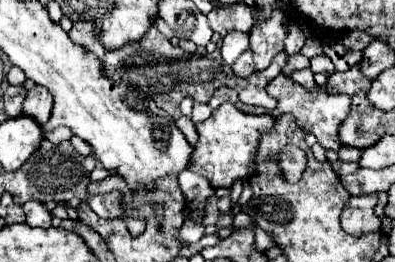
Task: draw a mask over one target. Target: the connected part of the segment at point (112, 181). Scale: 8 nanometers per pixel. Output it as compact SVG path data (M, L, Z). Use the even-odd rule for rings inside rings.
M108 175L102 181L90 181L88 195L106 195L106 193L110 193L114 189L126 189L126 183L118 175L116 177L114 175Z

